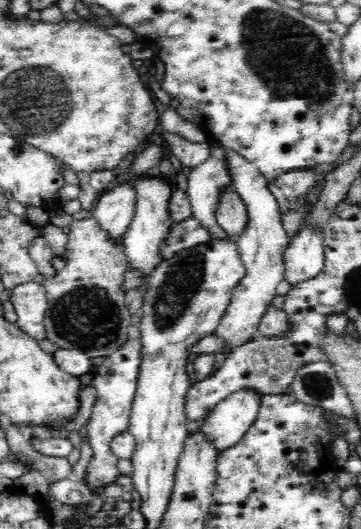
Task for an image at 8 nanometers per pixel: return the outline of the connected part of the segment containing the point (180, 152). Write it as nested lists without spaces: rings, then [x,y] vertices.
[[[163,129],[164,144],[170,149],[170,155],[179,158],[185,167],[195,168],[211,157],[210,141],[195,143],[188,141],[177,133]]]

